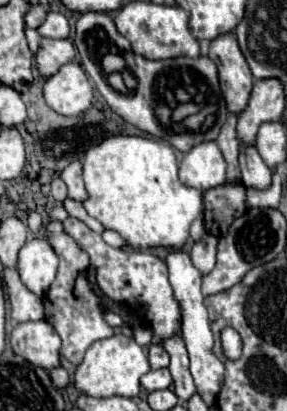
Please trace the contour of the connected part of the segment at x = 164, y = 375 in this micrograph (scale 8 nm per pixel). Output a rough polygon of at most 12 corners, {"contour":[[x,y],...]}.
{"contour":[[167,368],[149,370],[141,376],[147,392],[165,390],[171,386]]}

